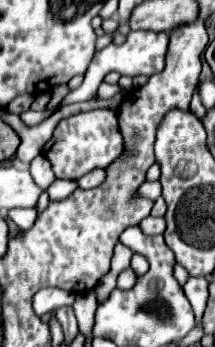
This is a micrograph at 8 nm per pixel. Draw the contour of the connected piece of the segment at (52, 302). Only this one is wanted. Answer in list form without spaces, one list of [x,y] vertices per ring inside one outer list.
[[[42,288],[36,296],[34,296],[34,312],[38,316],[44,316],[46,312],[52,312],[64,304],[72,306],[74,304],[74,294],[58,290],[58,288]]]

